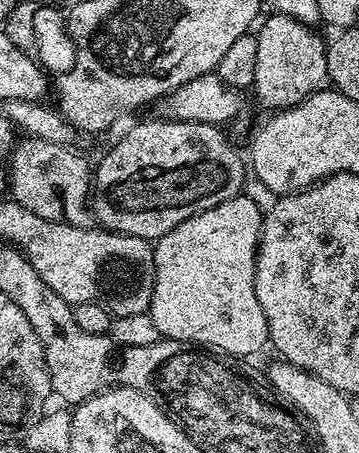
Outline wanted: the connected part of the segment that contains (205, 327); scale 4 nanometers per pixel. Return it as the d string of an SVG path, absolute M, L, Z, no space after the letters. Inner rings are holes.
M243 194L232 197L228 202L220 202L220 206L212 206L212 210L204 210L168 230L154 244L154 265L156 266L156 282L154 283L154 293L150 303L150 317L156 322L156 330L162 332L167 340L182 340L186 344L201 346L207 350L213 350L218 354L236 356L239 358L254 358L258 351L268 344L268 326L264 318L264 310L260 310L260 302L256 302L256 286L254 285L254 260L258 256L258 239L262 233L262 218L264 213L257 208L256 203L249 200Z

